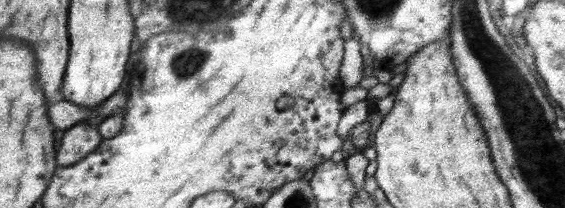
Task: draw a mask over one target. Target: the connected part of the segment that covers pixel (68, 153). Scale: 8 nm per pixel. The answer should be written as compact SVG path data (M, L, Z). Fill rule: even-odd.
M74 124L65 130L58 148L58 167L68 167L80 162L96 151L104 141L98 129L89 124Z

